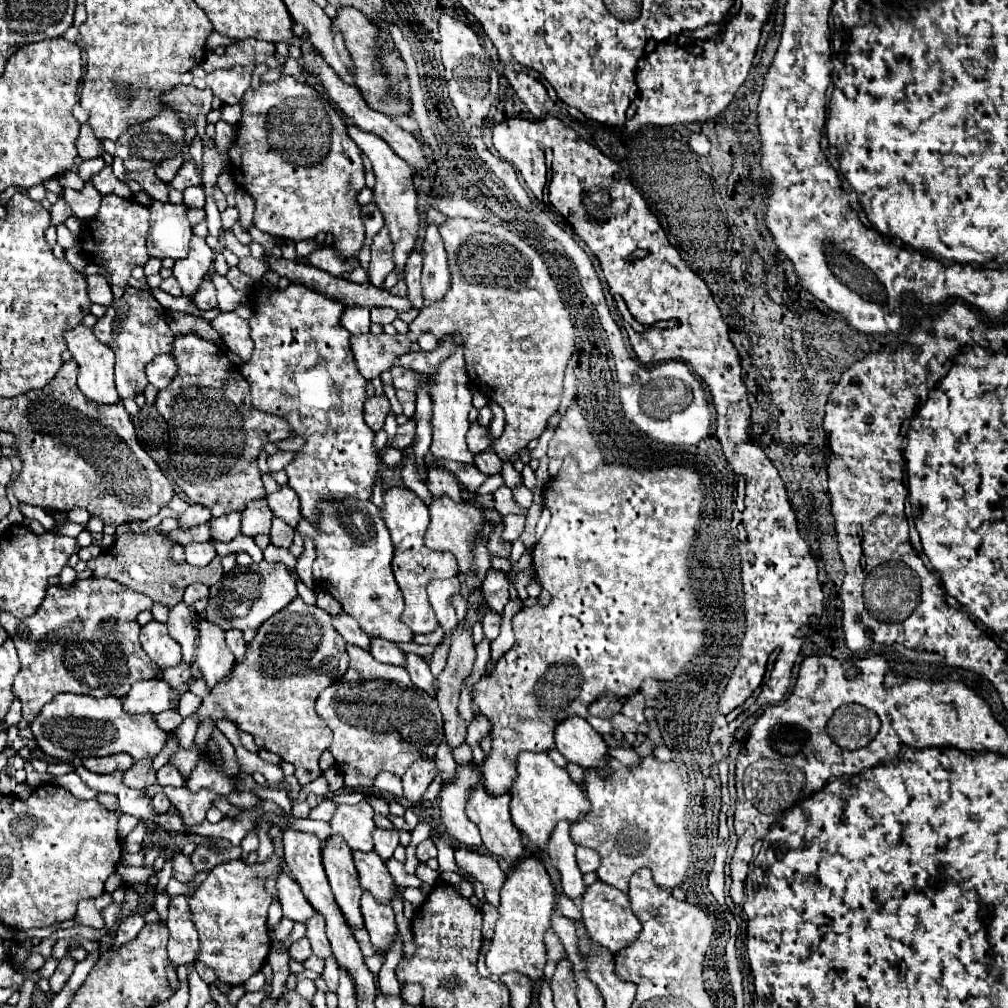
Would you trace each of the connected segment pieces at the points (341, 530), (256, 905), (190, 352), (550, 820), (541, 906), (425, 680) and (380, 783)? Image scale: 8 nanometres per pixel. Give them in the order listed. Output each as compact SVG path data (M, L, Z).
M320 500L320 514L316 522L300 518L298 532L302 538L310 536L316 546L314 580L318 586L336 598L344 612L352 616L370 638L384 638L392 642L410 642L412 630L400 622L402 592L392 574L392 540L382 522L380 510L370 500Z
M272 854L266 862L256 864L246 864L244 860L230 860L214 866L214 870L208 872L206 880L188 898L190 914L200 934L198 962L214 970L220 982L240 986L258 970L262 970L270 952L266 916L268 906L272 904L272 896L266 890L266 880L278 878L280 872L282 858L278 858L276 854Z
M188 332L176 334L172 352L178 372L174 380L158 392L156 408L168 424L170 448L168 448L168 476L182 488L182 492L196 504L208 506L212 516L222 516L230 512L242 512L250 500L264 498L264 486L260 480L260 470L256 464L258 452L264 442L276 443L292 436L292 429L282 418L258 412L250 404L250 386L238 372L238 368L228 360L224 352L206 338Z
M520 752L518 764L516 764L516 778L510 788L512 802L510 802L510 814L512 822L518 826L518 830L528 836L530 846L536 846L540 850L546 848L548 838L560 820L570 820L576 822L580 816L590 812L590 802L582 788L572 782L568 772L560 766L556 766L548 754L540 752Z
M520 858L506 874L506 882L500 890L498 922L494 936L490 940L490 950L486 954L486 966L492 974L504 974L510 970L522 972L532 978L532 982L544 976L546 948L544 932L550 928L550 918L554 910L554 888L550 884L544 864L534 858Z
M408 654L408 664L406 670L414 682L414 686L418 686L420 690L424 690L430 698L436 698L436 690L434 690L434 674L430 672L430 664L418 656L418 654Z
M382 772L378 774L376 782L374 782L374 788L382 790L382 792L390 792L394 794L396 798L402 798L402 784L400 784L400 778L390 774L390 772Z

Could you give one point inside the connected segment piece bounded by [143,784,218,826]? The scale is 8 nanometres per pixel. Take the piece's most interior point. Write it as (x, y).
(192, 806)

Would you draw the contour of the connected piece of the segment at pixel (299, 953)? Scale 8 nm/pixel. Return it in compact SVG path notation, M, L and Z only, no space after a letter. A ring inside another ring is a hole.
M302 938L302 940L294 942L294 944L288 948L288 954L290 954L290 958L296 960L296 962L304 962L304 960L308 960L310 954L312 954L308 938Z

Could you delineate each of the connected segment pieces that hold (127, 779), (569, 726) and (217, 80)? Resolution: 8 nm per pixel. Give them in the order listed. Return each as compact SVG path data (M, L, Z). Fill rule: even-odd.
M136 762L130 770L124 772L124 784L130 788L146 788L154 784L154 770L150 762Z
M572 716L566 718L562 724L556 724L554 746L568 762L576 762L582 768L606 770L606 742L580 716Z
M254 64L234 66L230 69L218 69L206 76L206 84L216 98L224 104L238 104L242 94L250 88Z

